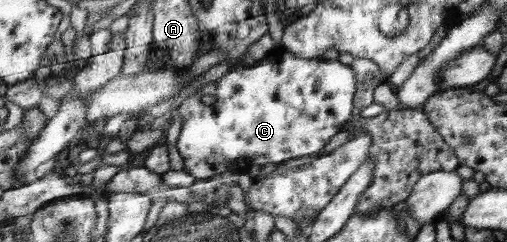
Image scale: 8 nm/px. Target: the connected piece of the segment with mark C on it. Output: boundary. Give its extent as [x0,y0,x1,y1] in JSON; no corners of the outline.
[176,49,357,181]

